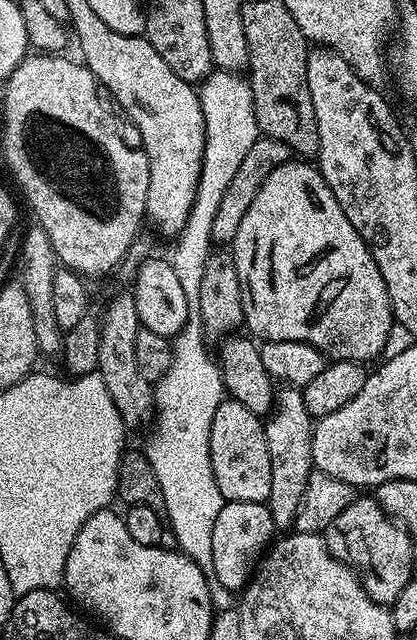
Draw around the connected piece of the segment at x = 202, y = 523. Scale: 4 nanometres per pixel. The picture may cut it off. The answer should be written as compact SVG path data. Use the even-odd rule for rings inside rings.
M214 69L213 73L205 77L199 86L199 97L203 108L205 121L205 151L199 188L195 196L195 204L187 216L187 224L172 243L173 254L171 261L175 268L175 276L187 295L187 304L190 313L187 324L171 339L173 359L171 368L162 376L153 391L153 404L155 407L155 425L152 427L153 435L149 443L143 446L143 453L149 458L151 468L163 492L165 501L164 517L167 519L171 538L174 538L176 549L189 557L191 561L207 576L212 575L213 561L211 560L211 531L215 528L215 516L225 507L225 498L219 492L219 484L215 484L215 476L211 468L211 420L215 420L215 408L226 397L225 385L221 379L220 365L209 355L205 330L201 327L201 317L196 314L199 308L199 284L203 284L203 268L207 264L211 253L211 220L215 220L215 212L219 212L219 202L227 192L227 186L235 177L239 164L243 164L243 156L251 149L259 137L257 121L255 120L255 104L253 103L253 88L248 81L241 79L240 73L232 70Z

